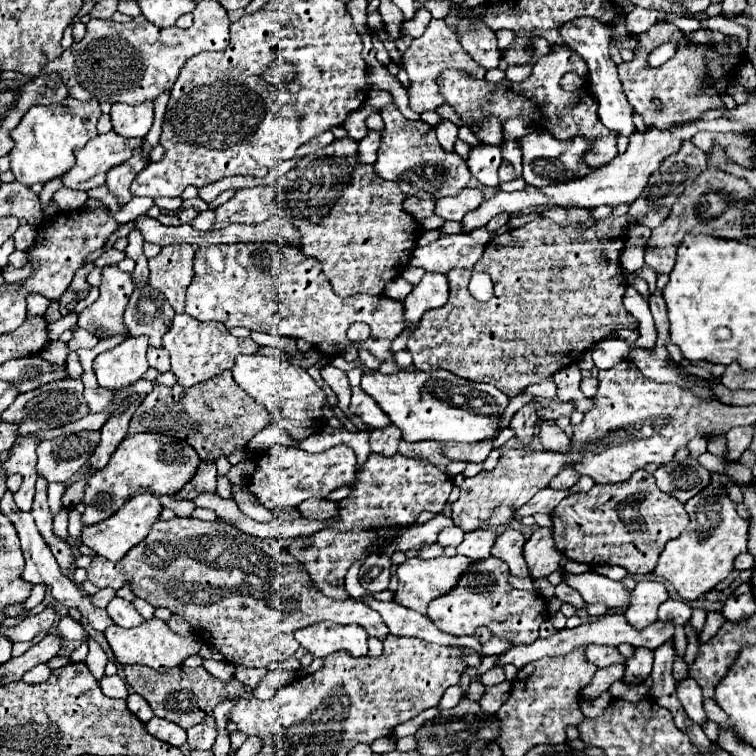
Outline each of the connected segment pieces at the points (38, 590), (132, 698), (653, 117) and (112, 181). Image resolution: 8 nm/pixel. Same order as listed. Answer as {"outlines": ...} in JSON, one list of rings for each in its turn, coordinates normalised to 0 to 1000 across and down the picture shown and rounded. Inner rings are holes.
{"outlines":[[[[48,774],[48,776],[45,776],[45,782],[40,784],[40,790],[37,790],[32,799],[33,808],[45,806],[45,803],[58,792],[58,782],[61,782],[61,776],[58,776],[58,774]]],[[[172,917],[169,925],[167,925],[167,930],[169,930],[169,938],[172,938],[180,948],[185,948],[188,956],[196,956],[196,954],[204,948],[204,943],[201,943],[201,938],[198,938],[198,933],[196,933],[196,927],[193,927],[190,922],[185,922],[185,919],[180,919],[180,917]]],[[[873,28],[873,30],[865,30],[854,44],[841,46],[841,54],[844,60],[839,65],[836,81],[823,81],[817,86],[817,99],[820,99],[828,128],[839,134],[836,136],[839,147],[841,149],[849,147],[847,155],[852,157],[857,168],[868,168],[878,173],[894,165],[905,165],[910,160],[921,160],[934,147],[960,144],[955,128],[960,118],[974,107],[976,91],[984,83],[984,73],[979,73],[981,65],[979,65],[976,49],[960,49],[966,70],[955,73],[947,60],[910,57],[905,52],[905,44],[897,41],[897,36],[892,36],[889,30]],[[876,57],[894,57],[894,70],[878,86],[860,89],[854,83],[857,73],[862,65],[873,62]],[[865,128],[873,131],[873,149],[868,149],[868,142],[862,136]]],[[[180,197],[180,202],[175,205],[175,210],[169,210],[164,218],[156,218],[153,224],[146,224],[140,231],[140,247],[143,253],[156,263],[159,271],[172,266],[172,242],[175,237],[183,231],[183,226],[188,226],[193,221],[190,210],[188,210],[188,200]]]]}

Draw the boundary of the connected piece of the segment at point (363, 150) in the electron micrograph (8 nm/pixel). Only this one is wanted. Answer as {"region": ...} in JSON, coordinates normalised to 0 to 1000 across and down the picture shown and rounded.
{"region":[[[489,173],[479,187],[476,187],[476,194],[474,194],[474,205],[476,205],[476,213],[479,216],[495,216],[497,213],[497,200],[505,189],[505,176],[503,173]]]}

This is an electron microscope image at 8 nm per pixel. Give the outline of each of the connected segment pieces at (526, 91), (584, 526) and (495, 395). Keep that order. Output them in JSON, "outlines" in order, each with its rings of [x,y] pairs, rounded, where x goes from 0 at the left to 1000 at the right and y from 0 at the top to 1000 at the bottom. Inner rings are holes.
{"outlines":[[[[728,60],[728,62],[730,62],[728,70],[720,73],[714,81],[709,81],[709,86],[704,89],[704,99],[693,110],[677,110],[672,104],[661,110],[646,110],[642,103],[632,107],[606,91],[589,91],[579,102],[579,115],[590,136],[603,147],[608,160],[622,171],[638,168],[638,163],[648,160],[651,155],[656,155],[661,165],[667,165],[677,155],[688,155],[704,165],[709,163],[717,173],[725,173],[738,187],[751,187],[759,181],[778,184],[780,197],[775,200],[772,213],[786,224],[794,218],[804,218],[804,213],[810,213],[817,205],[817,197],[815,197],[817,179],[804,173],[791,157],[788,131],[783,126],[770,126],[772,115],[749,123],[738,112],[741,102],[751,94],[759,94],[767,102],[775,102],[778,99],[775,81],[765,75],[757,65],[751,65],[751,60]]],[[[847,620],[825,639],[786,642],[778,652],[757,652],[730,676],[730,710],[735,726],[775,747],[820,747],[833,758],[862,758],[870,734],[886,713],[910,697],[899,663],[873,652],[865,631]]],[[[587,488],[582,491],[550,491],[505,496],[487,491],[479,496],[476,512],[505,538],[516,557],[532,570],[537,583],[614,583],[630,586],[656,575],[664,544],[672,536],[672,525],[646,507],[627,507]]]]}

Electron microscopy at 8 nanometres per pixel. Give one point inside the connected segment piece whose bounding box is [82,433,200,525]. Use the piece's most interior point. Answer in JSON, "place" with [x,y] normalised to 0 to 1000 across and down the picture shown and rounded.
{"place":[189,611]}

